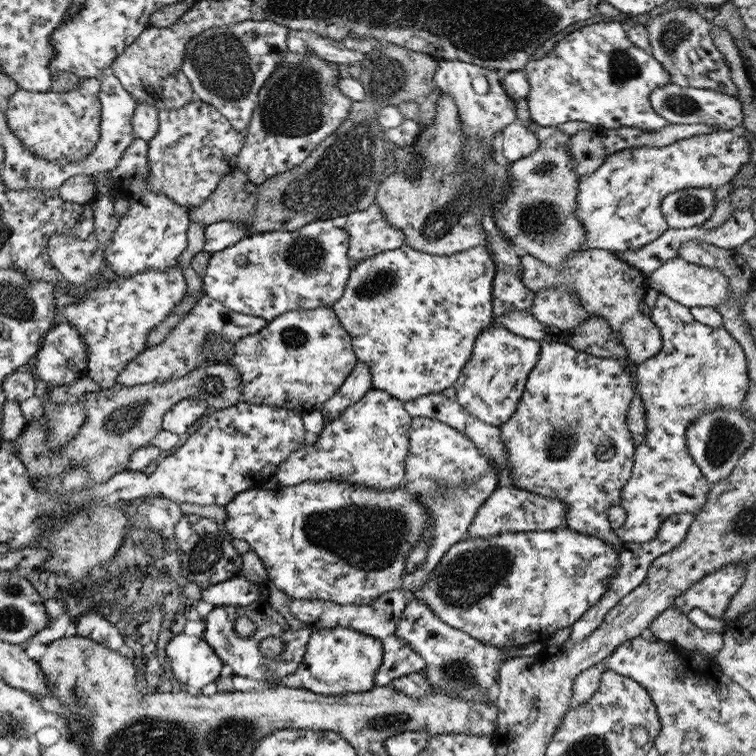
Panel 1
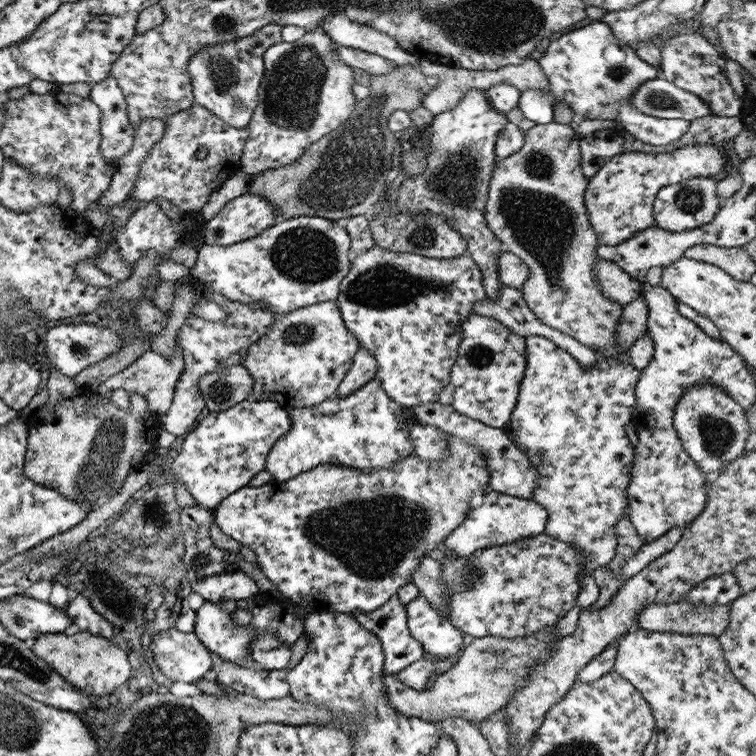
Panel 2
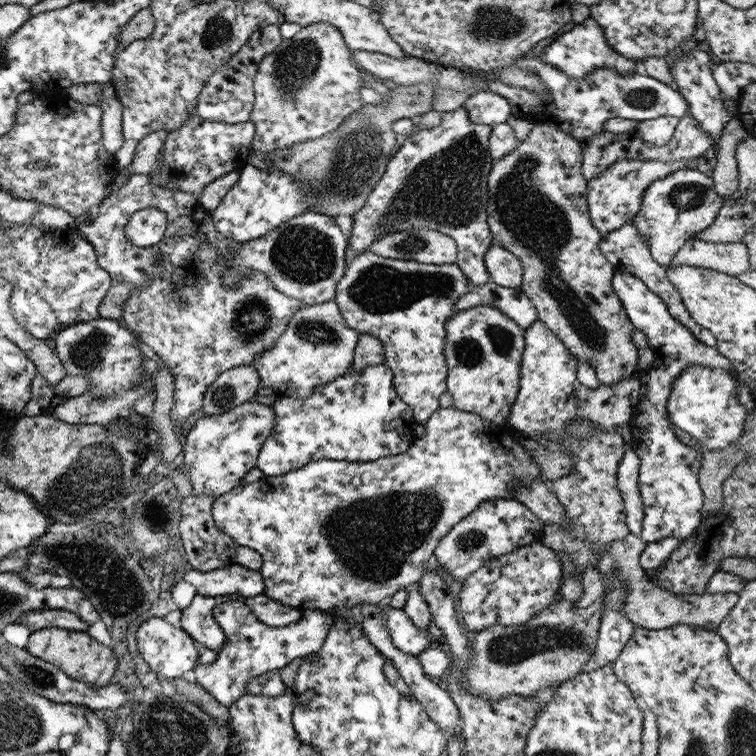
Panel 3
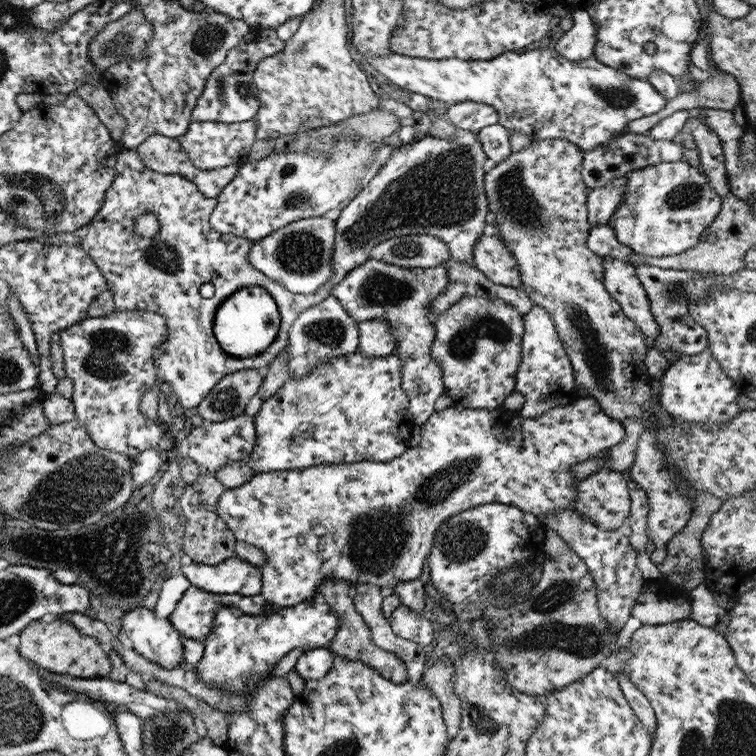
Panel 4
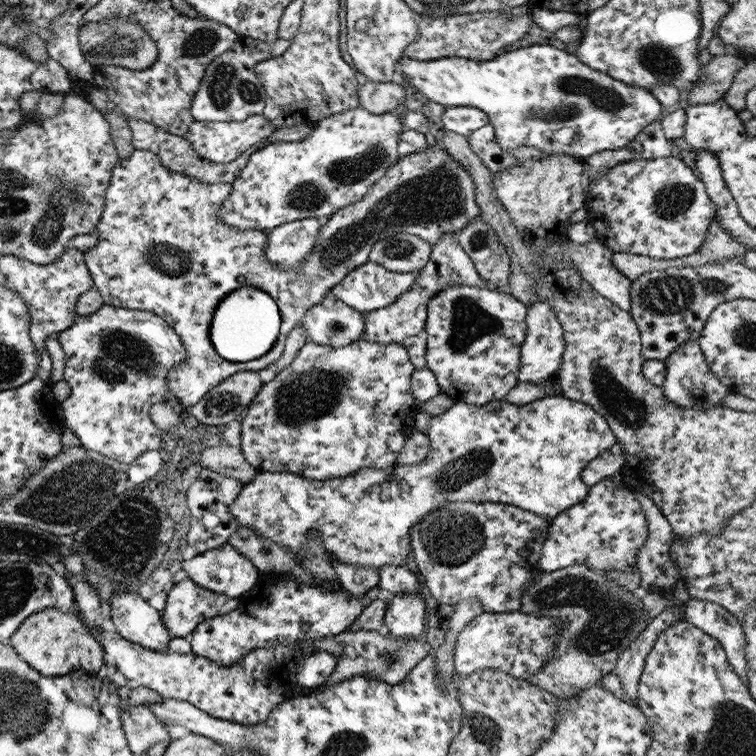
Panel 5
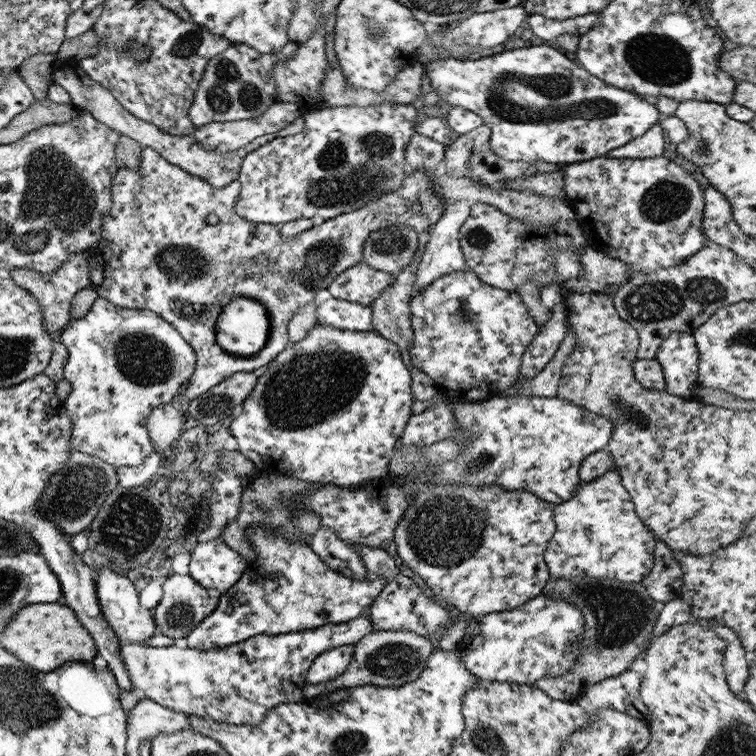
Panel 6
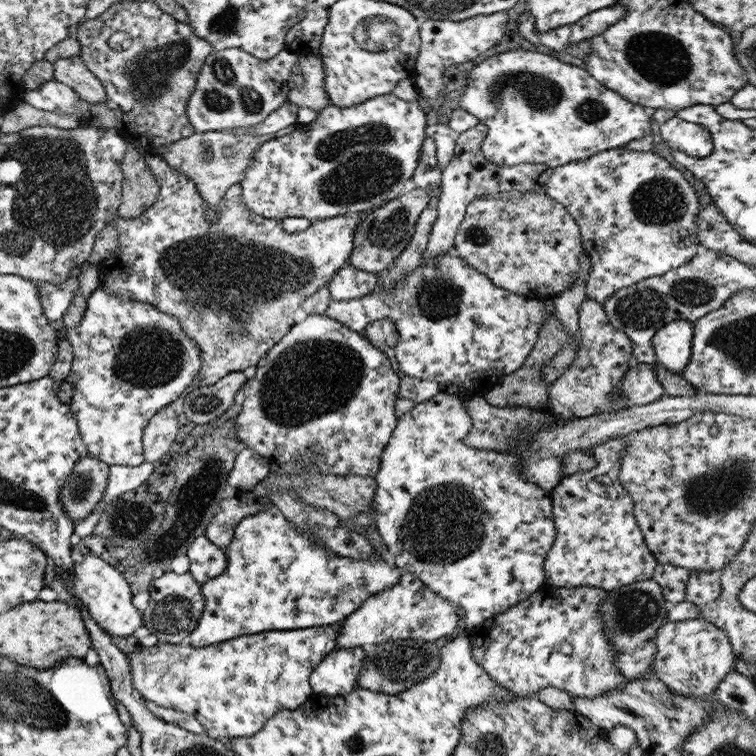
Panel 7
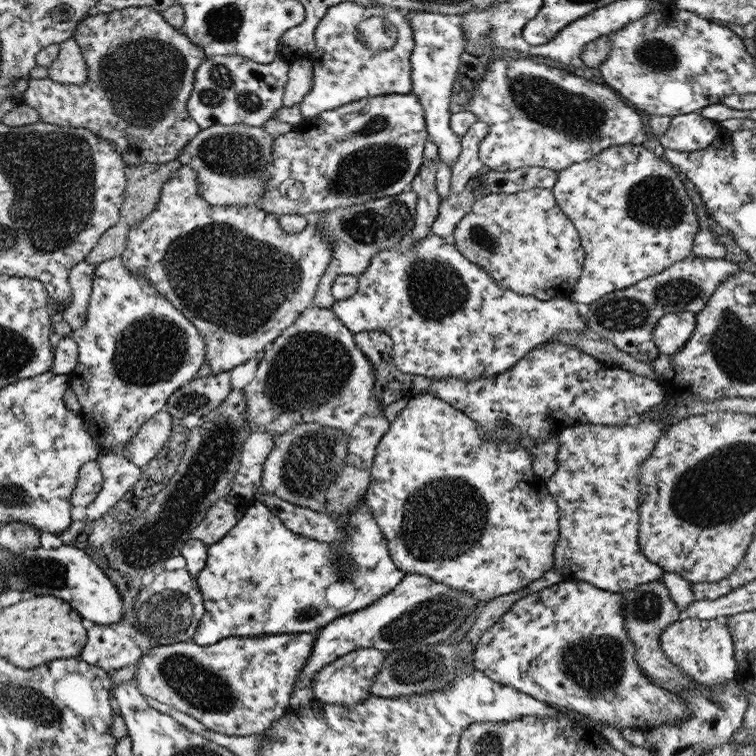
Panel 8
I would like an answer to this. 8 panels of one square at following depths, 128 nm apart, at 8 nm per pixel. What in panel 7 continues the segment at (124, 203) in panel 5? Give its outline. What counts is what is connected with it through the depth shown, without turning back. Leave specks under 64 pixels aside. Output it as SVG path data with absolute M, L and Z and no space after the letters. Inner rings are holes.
M144 148L143 158L144 164L148 167L158 185L157 198L136 218L125 219L117 216L117 214L113 216L109 224L117 231L117 247L109 252L106 258L96 263L97 272L99 272L98 282L107 295L135 298L139 302L147 302L147 304L155 306L157 310L177 318L181 328L183 328L183 332L196 343L201 352L201 367L199 367L197 374L199 376L199 386L211 386L211 384L217 382L230 372L243 371L246 368L255 367L259 358L263 358L263 355L267 354L271 346L283 338L283 335L291 328L291 324L296 321L298 305L311 296L311 294L314 294L320 287L326 286L330 282L331 276L341 267L347 265L349 256L351 256L351 238L353 238L353 234L355 234L355 230L358 228L356 225L359 225L368 216L368 212L364 211L327 218L321 221L313 221L307 229L301 232L287 233L276 219L262 218L247 210L243 200L241 200L240 184L235 184L225 192L225 195L216 204L216 209L219 212L217 221L214 224L208 224L205 222L207 204L197 193L195 184L187 176L168 166L158 155L147 154L147 152L153 152L153 150Z

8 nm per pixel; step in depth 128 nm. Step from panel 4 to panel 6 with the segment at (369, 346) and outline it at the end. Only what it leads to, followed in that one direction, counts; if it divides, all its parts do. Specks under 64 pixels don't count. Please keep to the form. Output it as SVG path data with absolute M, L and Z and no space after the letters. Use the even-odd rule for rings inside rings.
M453 200L447 202L447 205L445 205L442 216L431 227L431 233L428 234L428 241L422 250L420 264L416 268L415 279L409 294L409 302L413 297L419 295L425 286L431 285L431 282L436 280L435 278L439 278L443 274L449 274L449 272L454 272L455 270L467 269L463 260L463 253L459 249L458 232L459 227L467 219L468 212L469 208L463 200Z

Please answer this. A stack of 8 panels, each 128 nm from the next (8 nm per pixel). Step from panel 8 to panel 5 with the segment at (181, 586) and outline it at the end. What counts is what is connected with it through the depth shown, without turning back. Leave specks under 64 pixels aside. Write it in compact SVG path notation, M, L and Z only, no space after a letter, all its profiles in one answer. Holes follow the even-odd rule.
M187 577L171 586L169 593L166 595L160 617L171 638L187 639L200 622L213 618L215 615L225 614L229 610L235 610L238 604L239 601L235 597L205 590Z

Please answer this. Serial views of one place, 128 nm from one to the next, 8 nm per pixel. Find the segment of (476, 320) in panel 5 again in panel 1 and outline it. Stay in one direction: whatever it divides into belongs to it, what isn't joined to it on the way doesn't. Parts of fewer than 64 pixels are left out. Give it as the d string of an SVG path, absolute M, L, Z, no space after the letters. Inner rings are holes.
M494 325L487 326L475 340L471 348L471 358L459 370L455 387L455 401L472 417L493 427L502 426L513 414L521 394L523 394L527 374L535 366L539 356L539 342L515 336L507 329Z

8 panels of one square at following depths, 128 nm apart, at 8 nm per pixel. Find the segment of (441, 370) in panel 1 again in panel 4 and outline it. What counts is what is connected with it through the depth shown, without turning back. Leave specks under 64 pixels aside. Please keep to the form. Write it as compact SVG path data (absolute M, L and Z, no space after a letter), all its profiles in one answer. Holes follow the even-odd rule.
M375 259L348 270L343 279L330 290L343 306L343 310L355 322L385 320L393 330L394 354L401 360L401 388L407 394L408 411L415 425L422 425L434 411L435 398L444 393L439 365L431 359L429 348L435 331L433 318L429 317L431 300L444 294L448 284L447 271L443 265L429 268L401 268Z

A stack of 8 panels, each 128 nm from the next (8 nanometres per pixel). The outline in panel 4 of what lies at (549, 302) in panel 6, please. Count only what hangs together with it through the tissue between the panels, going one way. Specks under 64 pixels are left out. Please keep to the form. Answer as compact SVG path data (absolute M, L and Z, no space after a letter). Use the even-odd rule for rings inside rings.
M532 304L529 312L523 314L522 320L524 331L514 392L519 392L524 401L517 413L521 418L537 418L555 406L569 406L581 396L576 392L569 357L563 350L549 314L541 306Z

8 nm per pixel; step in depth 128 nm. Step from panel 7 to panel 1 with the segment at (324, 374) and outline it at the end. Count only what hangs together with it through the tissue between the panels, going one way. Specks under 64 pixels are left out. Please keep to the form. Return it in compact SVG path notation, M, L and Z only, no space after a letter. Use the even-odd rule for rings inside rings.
M371 388L335 417L324 418L323 429L313 446L303 444L279 462L273 474L278 484L295 486L299 482L335 480L385 492L402 486L408 451L407 428L411 422L402 402L386 392Z

